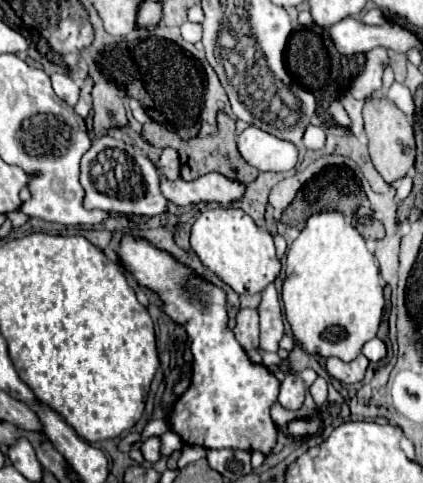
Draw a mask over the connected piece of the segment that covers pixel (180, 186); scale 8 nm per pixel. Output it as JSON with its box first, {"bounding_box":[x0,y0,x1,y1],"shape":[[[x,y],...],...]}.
{"bounding_box":[161,174,245,206],"shape":[[[207,174],[197,180],[161,180],[161,192],[167,200],[177,206],[189,206],[199,202],[219,202],[231,204],[239,200],[245,192],[245,184],[231,182],[221,174]]]}

